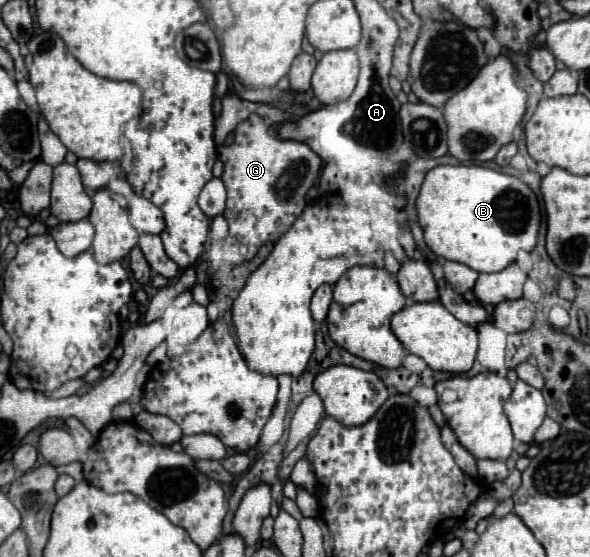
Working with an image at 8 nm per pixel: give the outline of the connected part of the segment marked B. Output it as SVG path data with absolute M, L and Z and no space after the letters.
M438 165L428 171L416 199L418 223L438 259L494 273L516 261L518 251L532 251L542 221L534 191L514 175L482 165Z

